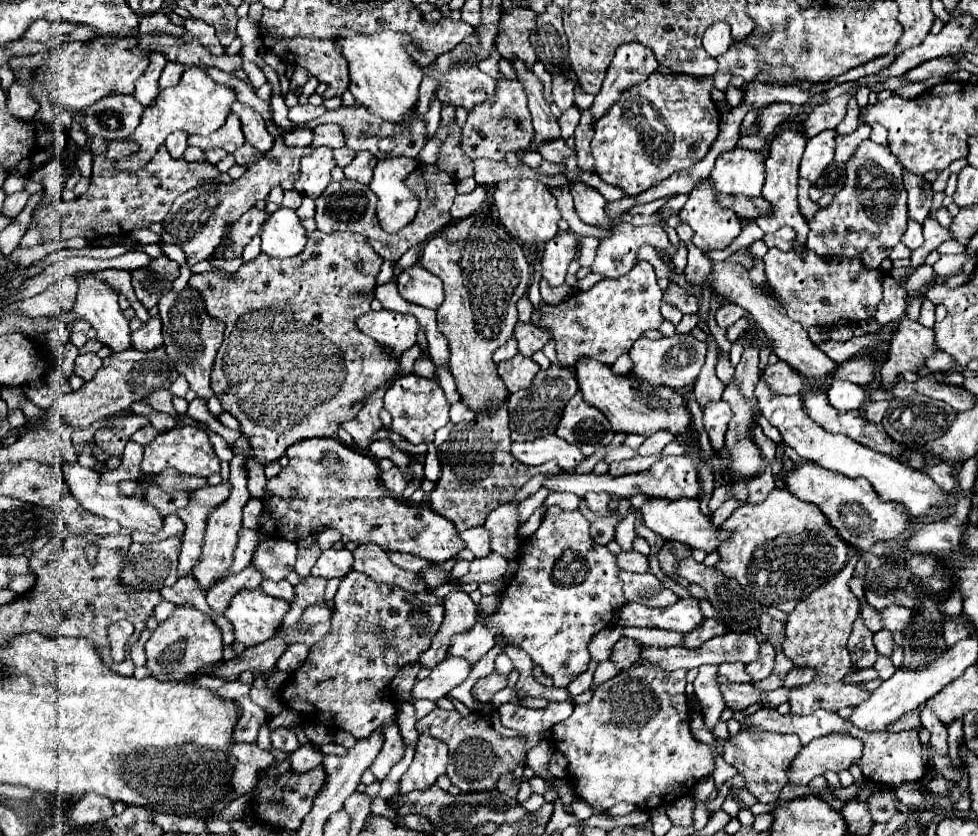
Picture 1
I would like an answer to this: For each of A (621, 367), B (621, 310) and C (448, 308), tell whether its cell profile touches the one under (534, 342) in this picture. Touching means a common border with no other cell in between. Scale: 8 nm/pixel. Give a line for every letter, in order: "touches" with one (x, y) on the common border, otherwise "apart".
A: apart
B: touches (542, 328)
C: touches (514, 327)

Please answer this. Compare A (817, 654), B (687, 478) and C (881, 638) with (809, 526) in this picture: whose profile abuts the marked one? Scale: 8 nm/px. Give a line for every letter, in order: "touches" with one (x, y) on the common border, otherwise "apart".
A: touches (821, 584)
B: apart
C: apart

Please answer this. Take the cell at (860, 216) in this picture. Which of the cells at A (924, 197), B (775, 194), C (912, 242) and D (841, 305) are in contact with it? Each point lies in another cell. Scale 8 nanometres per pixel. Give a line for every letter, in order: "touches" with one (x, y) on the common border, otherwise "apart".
A: touches (906, 194)
B: touches (807, 235)
C: touches (905, 229)
D: touches (842, 256)

